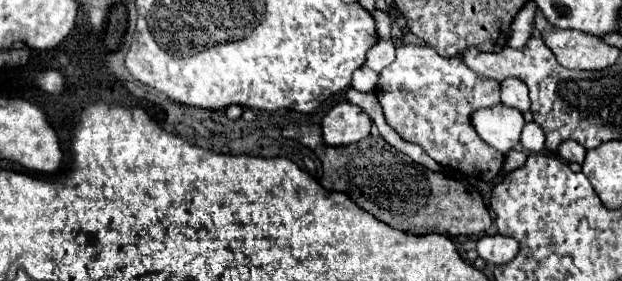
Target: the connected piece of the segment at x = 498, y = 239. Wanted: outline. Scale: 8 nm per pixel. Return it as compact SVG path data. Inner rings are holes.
M496 234L496 236L482 236L478 240L478 256L484 258L486 262L490 264L506 264L510 260L516 258L518 254L518 242L510 236L502 236L502 234Z

